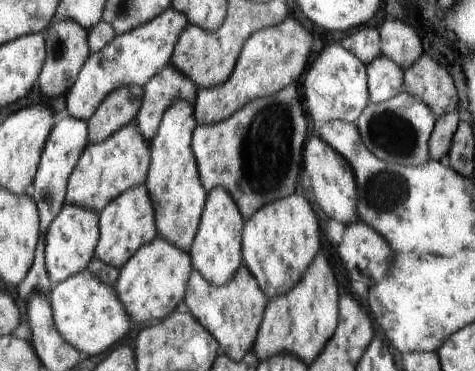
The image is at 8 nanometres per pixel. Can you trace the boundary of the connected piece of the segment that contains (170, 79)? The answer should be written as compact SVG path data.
M167 64L156 76L151 76L151 80L143 86L143 98L135 118L145 140L150 142L157 135L161 118L169 104L175 100L187 100L194 104L197 92L197 86L185 74L177 71L173 64Z

